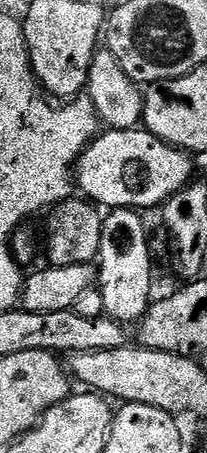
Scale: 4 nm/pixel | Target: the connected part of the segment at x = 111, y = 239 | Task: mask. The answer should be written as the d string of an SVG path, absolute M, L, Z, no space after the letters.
M112 209L103 218L103 235L97 258L99 270L98 284L105 299L104 314L120 321L128 327L134 326L147 314L153 300L151 284L155 281L155 269L151 266L151 237L147 234L147 225L143 222L144 214L134 209Z

